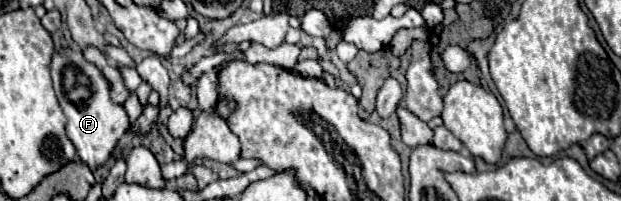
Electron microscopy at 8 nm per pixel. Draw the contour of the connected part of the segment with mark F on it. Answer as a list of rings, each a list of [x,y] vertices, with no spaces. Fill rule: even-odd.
[[[61,47],[53,53],[51,77],[53,77],[55,95],[67,117],[67,125],[65,125],[67,137],[75,145],[79,159],[85,161],[91,169],[105,165],[113,147],[129,129],[125,109],[113,103],[109,97],[109,81],[97,69],[97,65],[93,65],[83,57],[81,49],[73,49],[73,47]]]

